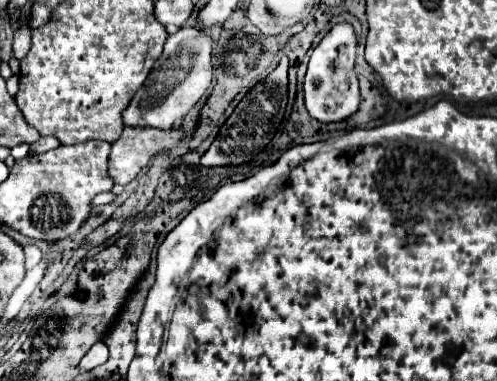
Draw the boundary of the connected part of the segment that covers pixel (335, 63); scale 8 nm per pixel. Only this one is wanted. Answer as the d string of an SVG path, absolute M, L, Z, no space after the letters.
M349 22L335 24L313 50L305 74L305 106L309 114L319 122L339 122L357 112L359 82L355 74L355 52L357 52L357 38Z

